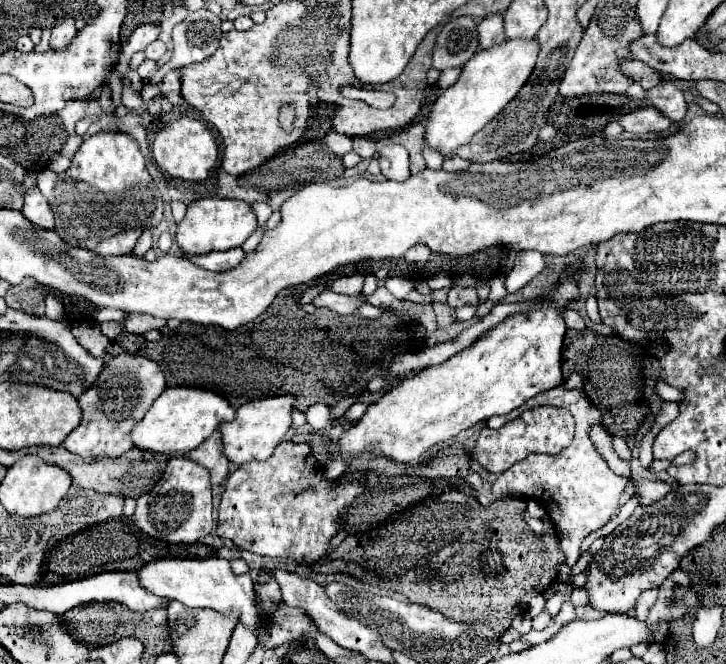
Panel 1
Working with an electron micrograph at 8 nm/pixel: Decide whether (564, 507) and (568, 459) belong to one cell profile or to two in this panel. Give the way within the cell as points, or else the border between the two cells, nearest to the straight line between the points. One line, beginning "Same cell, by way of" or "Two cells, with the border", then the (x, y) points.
Same cell, by way of (582, 487)

